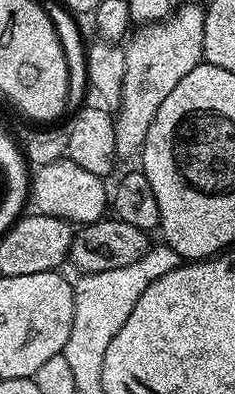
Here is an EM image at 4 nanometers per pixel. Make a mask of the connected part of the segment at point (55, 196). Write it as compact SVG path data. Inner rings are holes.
M64 157L56 160L56 164L44 164L33 171L29 179L28 202L33 213L56 216L71 224L100 222L108 214L108 186L106 190L106 184L103 179L92 176L92 172L80 168L80 164Z

